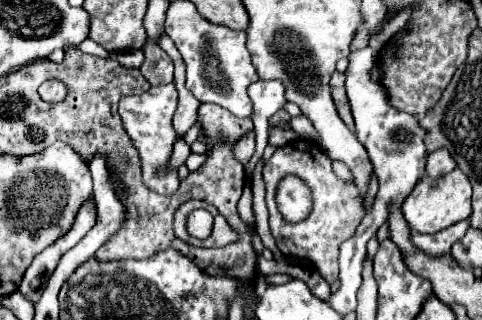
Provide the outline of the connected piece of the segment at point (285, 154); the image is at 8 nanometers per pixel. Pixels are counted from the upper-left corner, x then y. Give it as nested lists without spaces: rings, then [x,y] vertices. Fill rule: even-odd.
[[[296,140],[292,144],[286,144],[274,152],[274,156],[264,162],[264,184],[266,184],[266,204],[270,210],[270,230],[276,240],[278,250],[286,258],[306,260],[310,262],[320,276],[332,284],[338,280],[338,248],[344,240],[348,240],[358,224],[364,218],[364,204],[360,202],[360,192],[354,184],[348,184],[332,172],[332,160],[320,152],[320,146],[312,140]],[[284,176],[298,176],[304,184],[312,190],[312,212],[302,222],[290,224],[280,222],[280,210],[276,206],[276,188],[280,184],[280,178]]]

